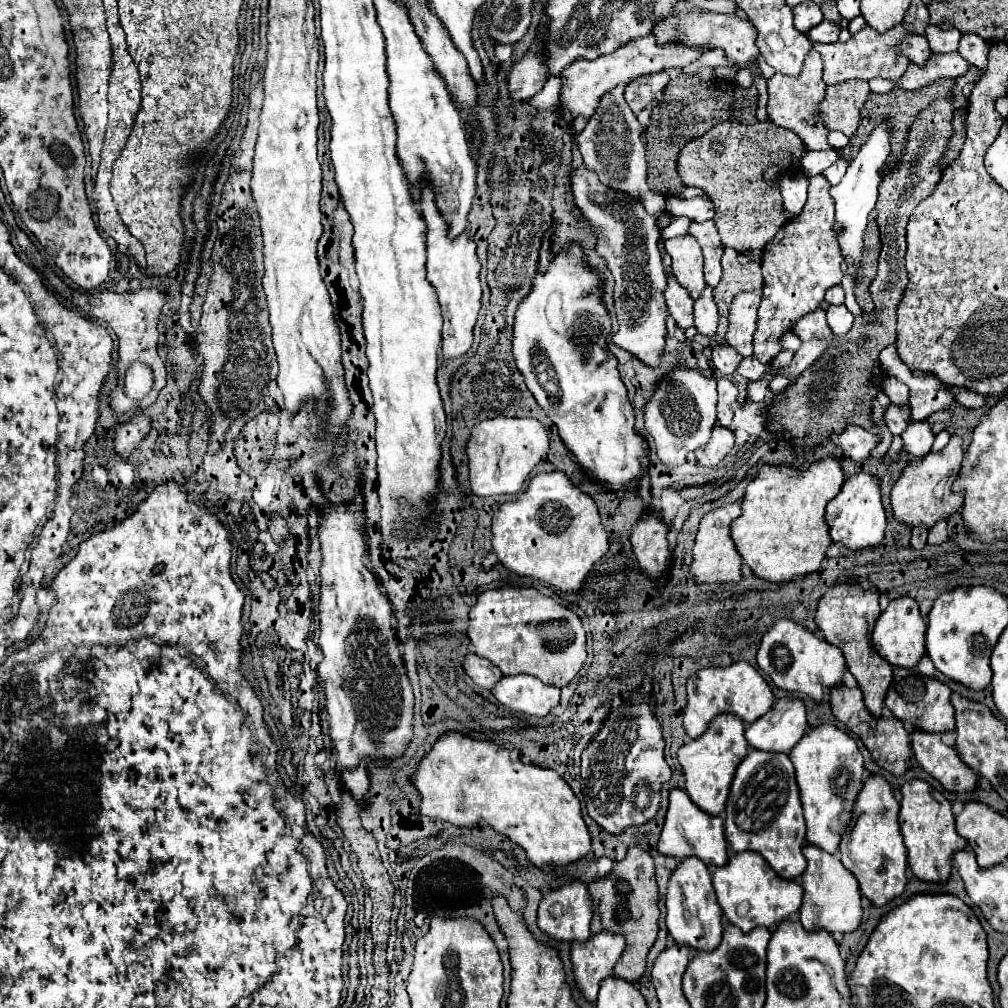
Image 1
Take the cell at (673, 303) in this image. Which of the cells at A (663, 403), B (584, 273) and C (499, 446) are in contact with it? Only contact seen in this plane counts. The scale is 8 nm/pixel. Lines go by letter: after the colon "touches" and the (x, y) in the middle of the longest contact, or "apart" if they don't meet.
A: apart
B: apart
C: apart

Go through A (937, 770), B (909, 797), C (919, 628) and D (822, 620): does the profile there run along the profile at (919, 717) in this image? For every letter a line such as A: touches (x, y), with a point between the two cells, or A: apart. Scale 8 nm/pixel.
A: touches (925, 731)
B: apart
C: touches (904, 668)
D: touches (887, 689)

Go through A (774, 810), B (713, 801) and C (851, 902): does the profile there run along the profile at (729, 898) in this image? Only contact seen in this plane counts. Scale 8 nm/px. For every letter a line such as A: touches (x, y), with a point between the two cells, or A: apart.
A: touches (766, 863)
B: apart
C: touches (802, 897)

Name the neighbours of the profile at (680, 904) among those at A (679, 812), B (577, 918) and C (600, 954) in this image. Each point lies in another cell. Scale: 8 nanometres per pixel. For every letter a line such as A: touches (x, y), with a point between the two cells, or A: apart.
A: touches (698, 859)
B: apart
C: apart

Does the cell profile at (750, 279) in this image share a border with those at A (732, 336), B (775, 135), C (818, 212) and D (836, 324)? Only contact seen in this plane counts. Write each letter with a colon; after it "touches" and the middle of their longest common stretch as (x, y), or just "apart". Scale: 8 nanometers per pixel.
A: touches (729, 309)
B: touches (736, 250)
C: touches (761, 273)
D: apart

